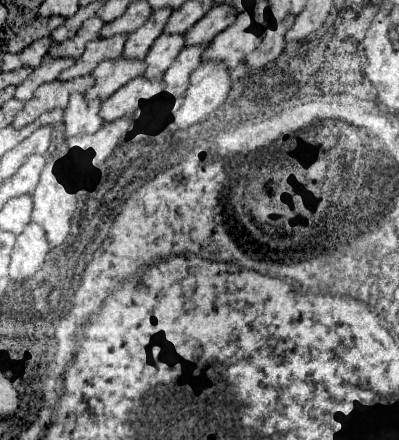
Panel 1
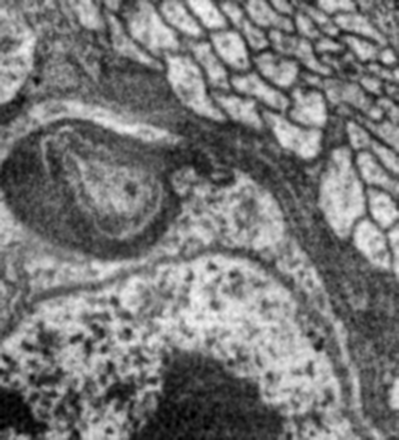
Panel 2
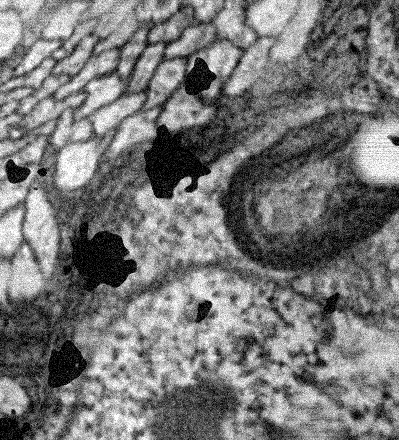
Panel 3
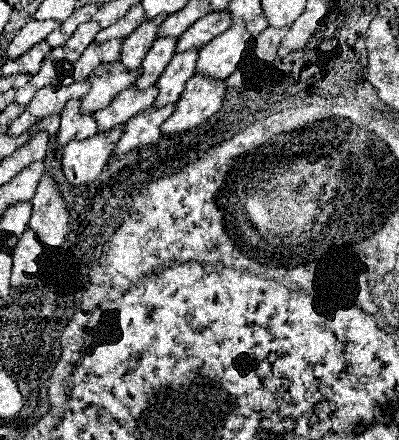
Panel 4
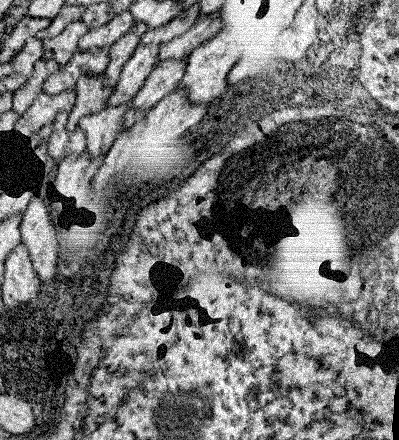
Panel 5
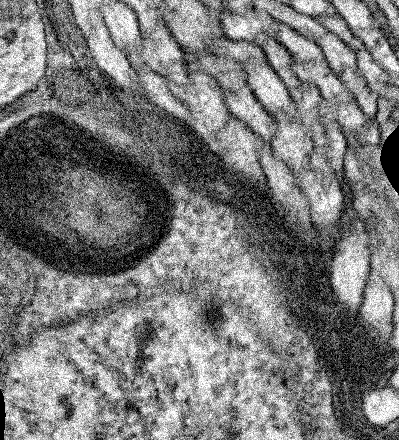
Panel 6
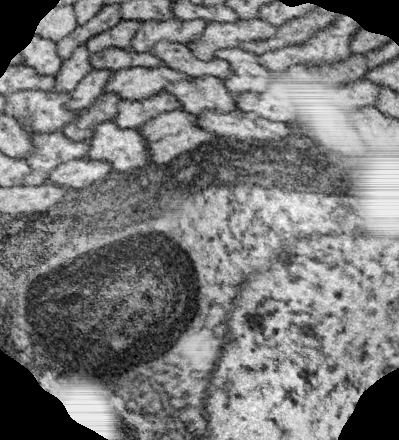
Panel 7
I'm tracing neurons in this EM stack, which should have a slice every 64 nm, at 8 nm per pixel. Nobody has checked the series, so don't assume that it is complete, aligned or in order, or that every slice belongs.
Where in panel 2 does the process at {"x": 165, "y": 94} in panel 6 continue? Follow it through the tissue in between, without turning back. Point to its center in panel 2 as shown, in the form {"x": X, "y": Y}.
{"x": 122, "y": 46}

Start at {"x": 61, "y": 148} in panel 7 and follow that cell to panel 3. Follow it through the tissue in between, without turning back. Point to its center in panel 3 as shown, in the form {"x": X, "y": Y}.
{"x": 230, "y": 26}

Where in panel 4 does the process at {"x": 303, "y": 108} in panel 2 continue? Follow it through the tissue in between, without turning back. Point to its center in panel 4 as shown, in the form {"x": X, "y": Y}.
{"x": 75, "y": 127}

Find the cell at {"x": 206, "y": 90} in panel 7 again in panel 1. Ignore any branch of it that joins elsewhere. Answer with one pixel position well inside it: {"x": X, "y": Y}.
{"x": 121, "y": 105}

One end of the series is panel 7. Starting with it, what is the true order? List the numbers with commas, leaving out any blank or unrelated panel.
7, 6, 5, 3, 4, 1, 2

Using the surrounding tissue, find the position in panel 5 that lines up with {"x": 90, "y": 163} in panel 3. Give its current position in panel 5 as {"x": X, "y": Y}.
{"x": 89, "y": 173}

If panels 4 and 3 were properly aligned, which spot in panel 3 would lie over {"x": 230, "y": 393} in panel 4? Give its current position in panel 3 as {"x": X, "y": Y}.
{"x": 234, "y": 388}

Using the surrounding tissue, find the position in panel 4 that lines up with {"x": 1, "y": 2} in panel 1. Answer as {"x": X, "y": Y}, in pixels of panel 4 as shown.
{"x": 1, "y": 2}

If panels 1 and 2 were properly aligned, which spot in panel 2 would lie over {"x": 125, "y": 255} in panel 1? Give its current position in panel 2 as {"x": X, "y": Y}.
{"x": 273, "y": 255}

